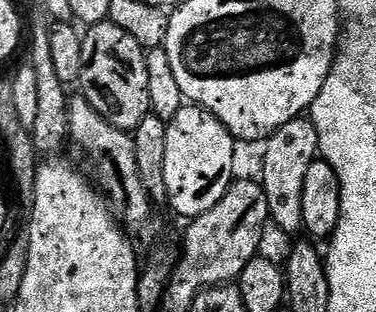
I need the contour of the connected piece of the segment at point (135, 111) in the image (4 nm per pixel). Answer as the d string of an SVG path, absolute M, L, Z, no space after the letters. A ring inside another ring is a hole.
M109 20L97 22L82 39L83 71L81 77L82 97L111 126L134 132L152 113L150 78L147 67L148 51L129 32L117 28Z

